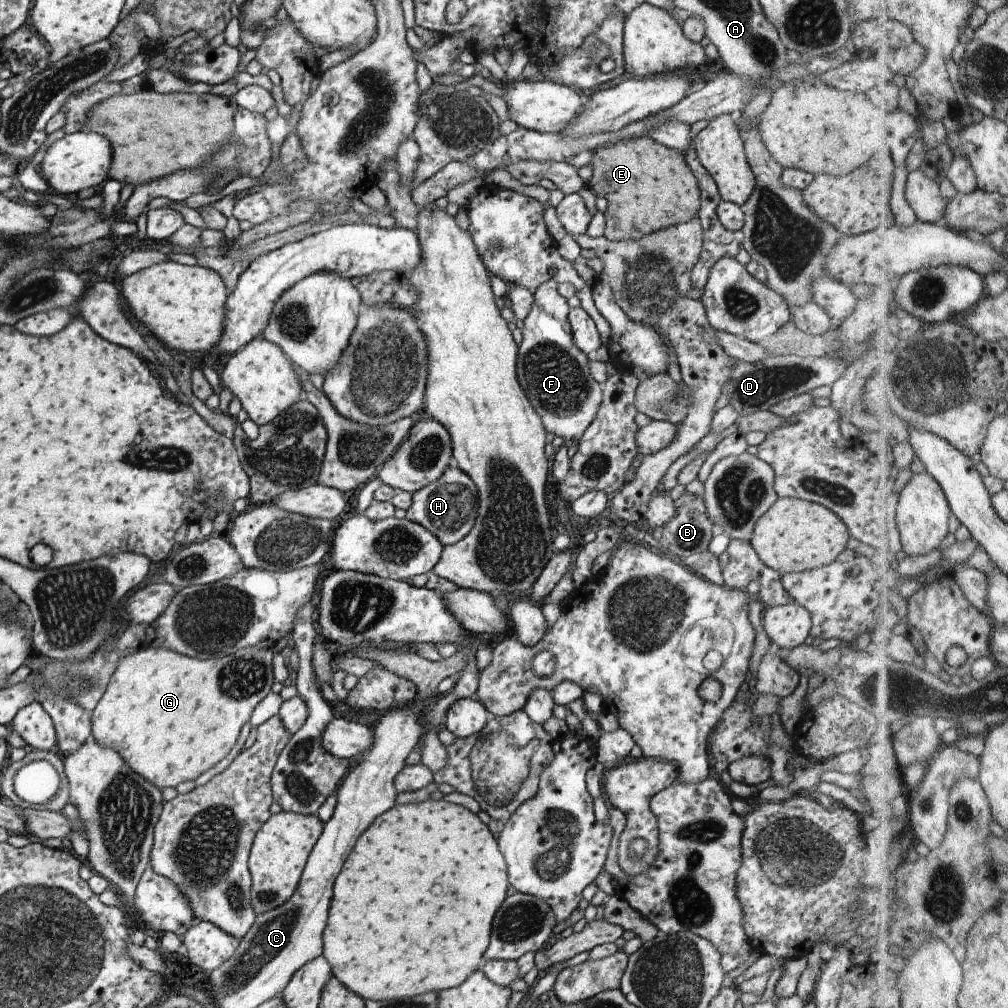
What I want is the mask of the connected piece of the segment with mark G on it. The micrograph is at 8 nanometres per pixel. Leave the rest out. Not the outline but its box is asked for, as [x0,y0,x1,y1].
[90,645,275,788]

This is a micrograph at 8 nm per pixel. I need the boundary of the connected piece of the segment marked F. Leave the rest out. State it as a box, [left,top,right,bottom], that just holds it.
[517,280,603,446]

